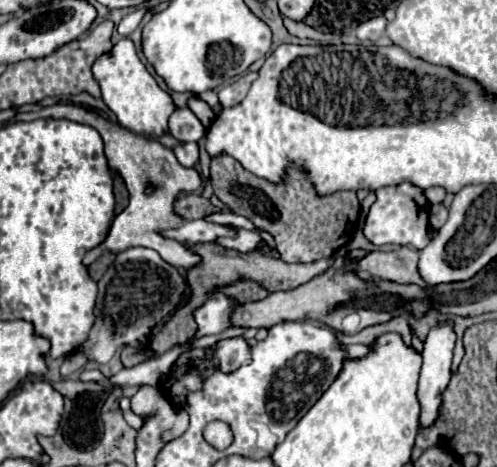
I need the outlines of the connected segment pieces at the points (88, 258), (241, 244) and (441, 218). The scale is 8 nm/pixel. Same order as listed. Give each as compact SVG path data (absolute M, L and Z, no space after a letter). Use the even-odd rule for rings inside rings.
M56 103L56 105L44 107L40 111L22 111L22 113L14 115L10 119L10 123L34 121L34 119L40 119L40 117L68 119L68 121L76 121L76 123L94 127L102 135L102 139L104 139L104 153L106 153L106 159L108 159L108 167L122 177L122 181L126 183L128 195L130 195L128 207L122 209L114 217L112 227L110 227L106 239L100 245L92 247L84 255L84 265L94 263L104 253L122 253L124 249L130 249L130 247L154 249L156 253L160 253L160 257L164 257L164 261L168 261L170 265L176 265L178 269L180 267L188 269L188 267L192 267L194 263L200 261L200 257L196 257L196 255L192 255L188 251L188 243L180 243L180 241L174 241L174 239L164 239L158 233L162 229L170 229L170 227L180 227L182 225L182 219L174 215L172 205L174 205L174 201L176 201L176 197L178 197L180 191L192 191L192 189L198 189L200 187L202 181L200 181L200 175L198 175L196 169L182 167L176 161L172 149L164 147L158 139L148 139L144 135L132 133L132 131L128 131L128 129L116 125L116 123L110 123L110 121L102 119L96 111L86 109L86 107L80 107L80 105L72 105L72 103ZM164 163L170 163L172 177L168 177L162 171L162 165ZM148 187L152 187L152 193L146 193Z
M232 227L236 231L236 237L218 237L216 243L228 251L236 251L240 255L248 255L252 251L258 251L262 245L262 229L240 229Z
M438 203L438 205L430 207L430 225L432 225L432 229L440 229L446 219L448 219L448 209L444 207L444 203Z

